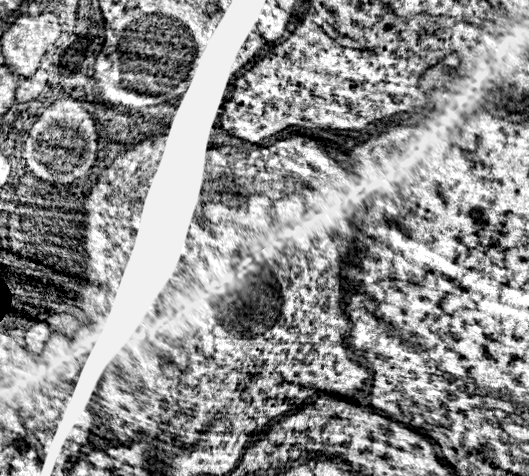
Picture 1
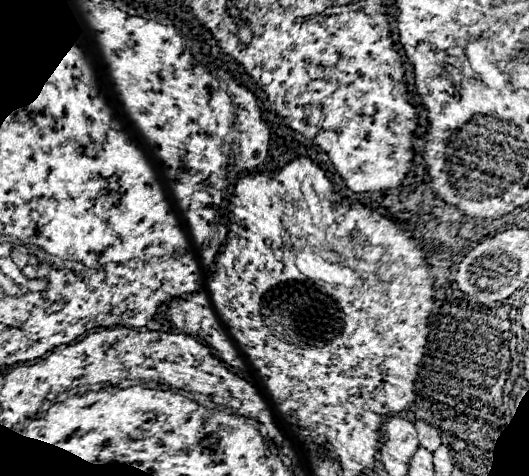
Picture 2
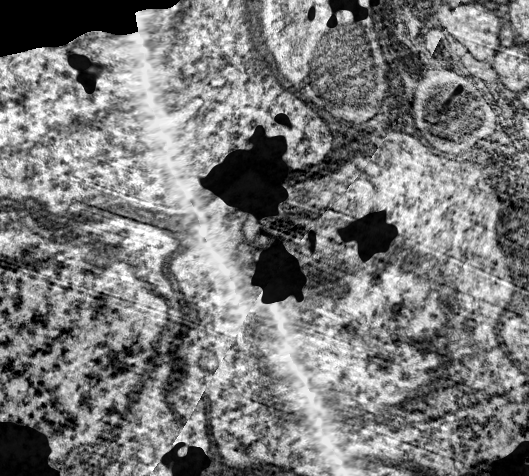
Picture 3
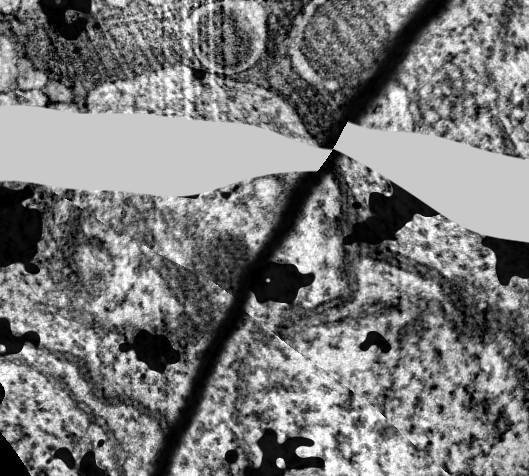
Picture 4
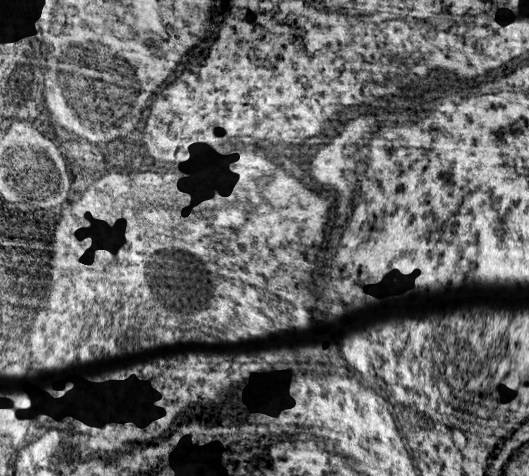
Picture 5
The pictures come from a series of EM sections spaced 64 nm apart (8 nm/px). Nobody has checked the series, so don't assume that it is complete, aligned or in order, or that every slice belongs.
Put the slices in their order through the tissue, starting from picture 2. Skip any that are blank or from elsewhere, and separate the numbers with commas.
2, 1, 5, 4, 3

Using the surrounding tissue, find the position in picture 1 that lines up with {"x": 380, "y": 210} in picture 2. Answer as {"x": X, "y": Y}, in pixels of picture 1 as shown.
{"x": 222, "y": 146}

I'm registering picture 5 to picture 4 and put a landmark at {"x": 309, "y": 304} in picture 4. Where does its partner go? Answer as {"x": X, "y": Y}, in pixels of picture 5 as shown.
{"x": 321, "y": 237}

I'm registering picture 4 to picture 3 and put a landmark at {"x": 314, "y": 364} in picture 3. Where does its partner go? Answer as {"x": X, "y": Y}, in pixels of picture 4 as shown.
{"x": 148, "y": 313}

